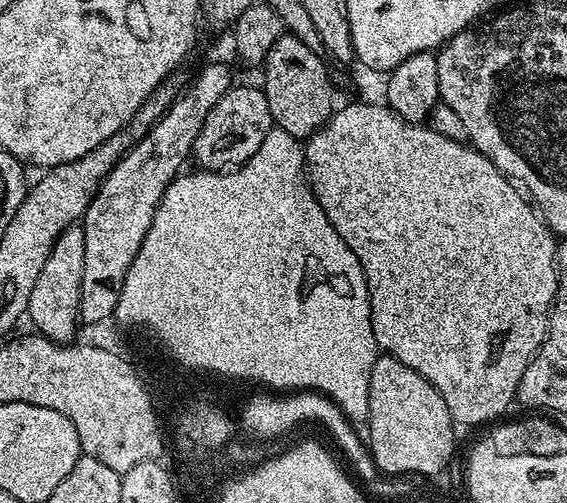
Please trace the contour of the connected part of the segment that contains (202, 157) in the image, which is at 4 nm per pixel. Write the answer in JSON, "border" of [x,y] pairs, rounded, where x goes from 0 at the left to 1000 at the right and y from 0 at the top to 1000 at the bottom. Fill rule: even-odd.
{"border":[[[411,171],[399,189],[384,195],[381,209],[363,227],[363,243],[356,258],[349,258],[349,274],[342,274],[337,316],[347,318],[353,324],[347,328],[363,342],[399,342],[422,334],[425,326],[437,324],[481,252],[464,173]]]}

